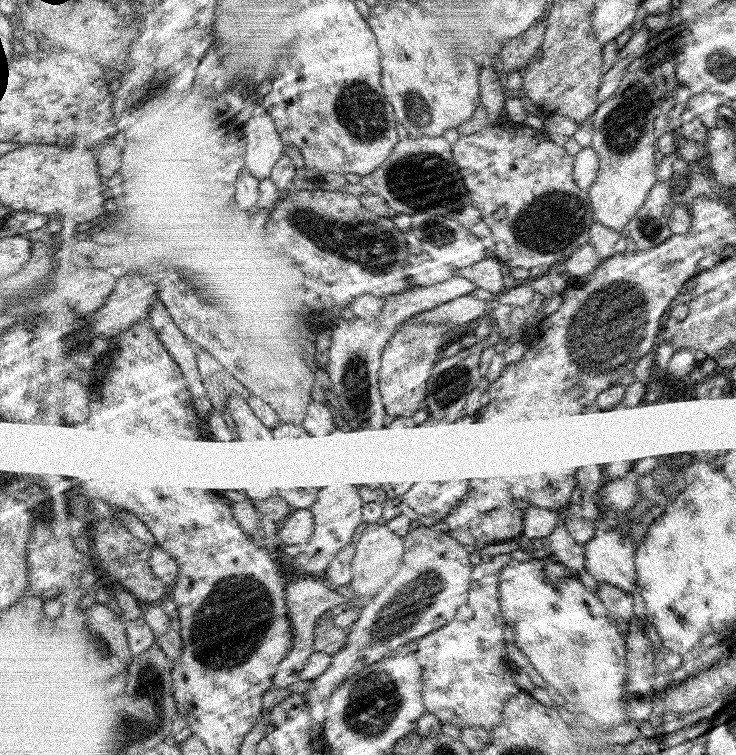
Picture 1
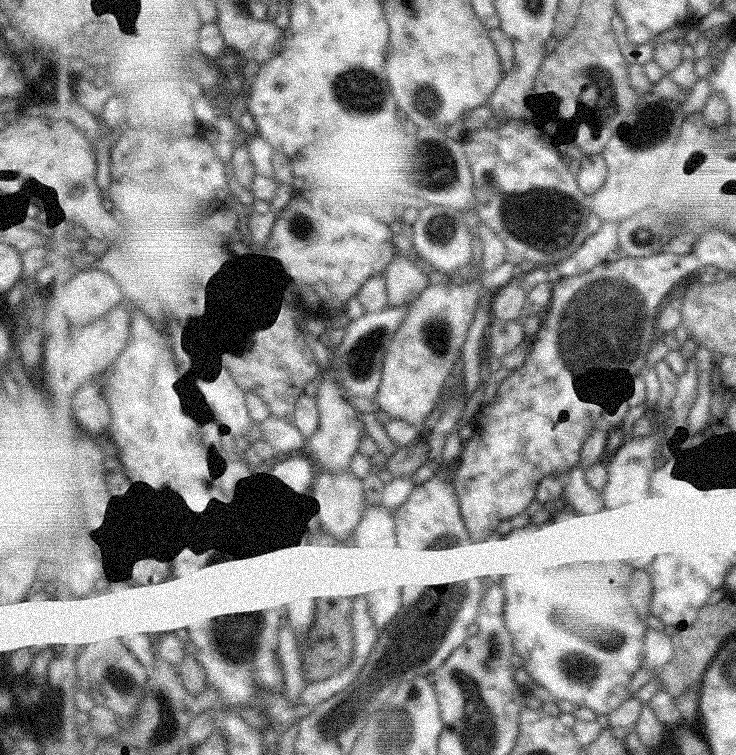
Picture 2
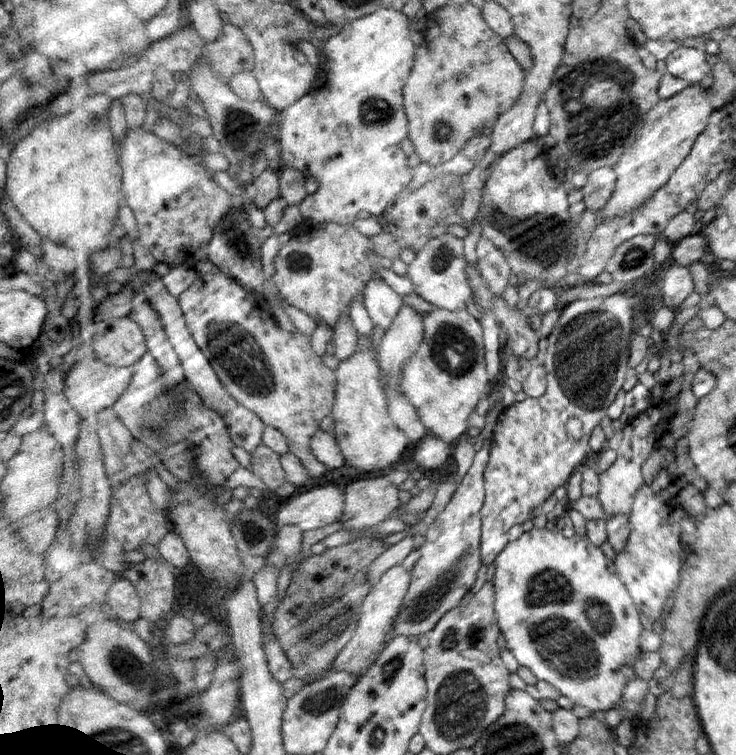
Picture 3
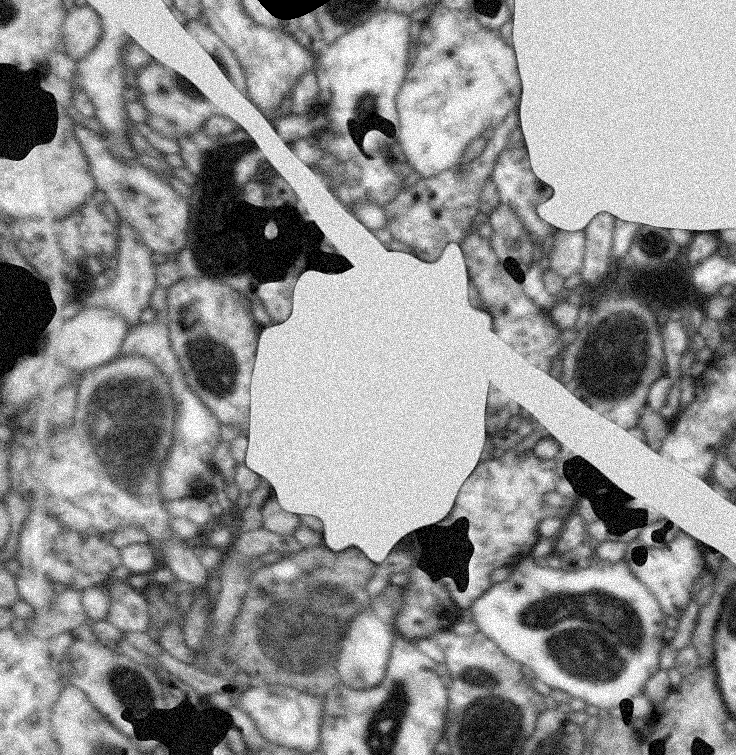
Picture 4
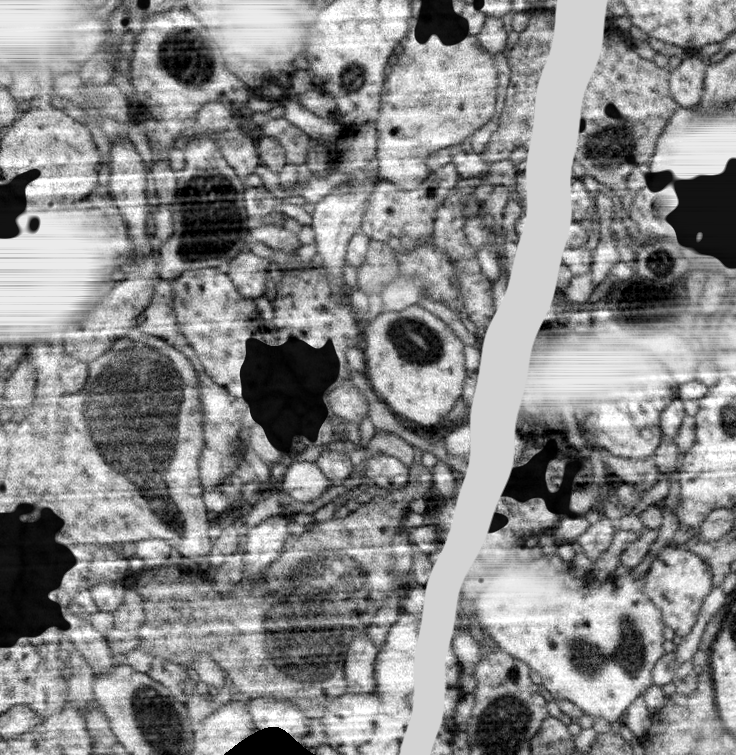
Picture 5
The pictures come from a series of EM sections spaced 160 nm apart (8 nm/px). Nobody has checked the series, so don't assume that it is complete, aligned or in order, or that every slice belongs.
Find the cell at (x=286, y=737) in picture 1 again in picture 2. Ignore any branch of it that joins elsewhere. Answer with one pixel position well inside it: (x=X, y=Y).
(x=400, y=746)

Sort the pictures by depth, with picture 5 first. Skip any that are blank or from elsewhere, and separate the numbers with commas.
5, 4, 3, 2, 1

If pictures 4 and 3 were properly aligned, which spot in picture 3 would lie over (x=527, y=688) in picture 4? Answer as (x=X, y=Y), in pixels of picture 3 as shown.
(x=499, y=670)

